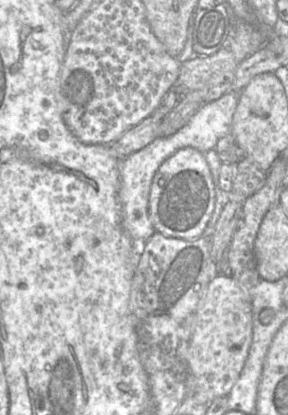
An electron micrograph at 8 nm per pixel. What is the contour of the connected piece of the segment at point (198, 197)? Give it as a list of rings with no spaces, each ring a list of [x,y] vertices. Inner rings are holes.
[[[185,147],[177,150],[157,169],[150,187],[148,213],[156,232],[168,237],[194,240],[203,235],[217,198],[205,153]]]

